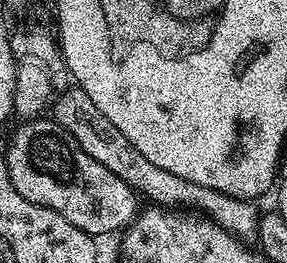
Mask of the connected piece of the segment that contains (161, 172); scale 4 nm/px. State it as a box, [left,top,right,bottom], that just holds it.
[52,87,260,238]

